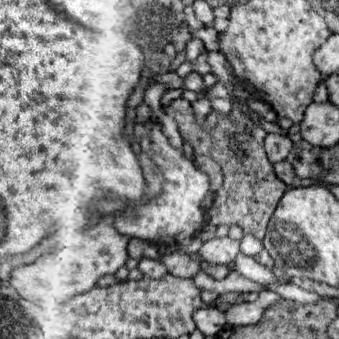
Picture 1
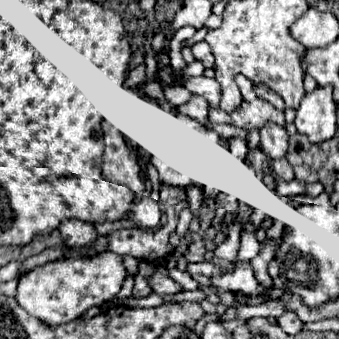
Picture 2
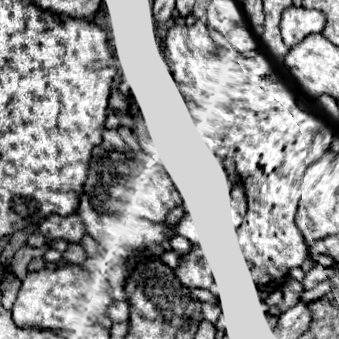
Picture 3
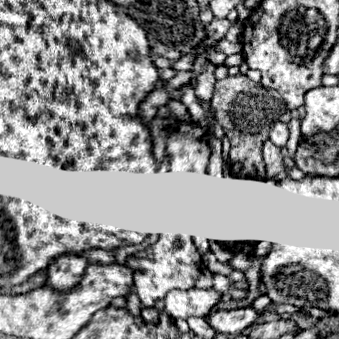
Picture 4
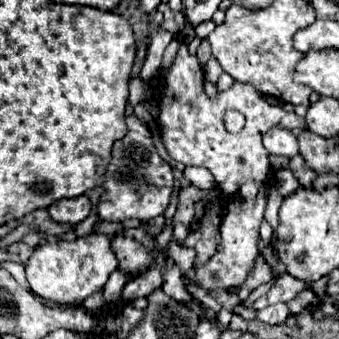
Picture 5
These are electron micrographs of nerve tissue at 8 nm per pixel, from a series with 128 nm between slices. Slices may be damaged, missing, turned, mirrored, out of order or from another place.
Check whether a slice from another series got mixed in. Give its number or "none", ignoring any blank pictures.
none

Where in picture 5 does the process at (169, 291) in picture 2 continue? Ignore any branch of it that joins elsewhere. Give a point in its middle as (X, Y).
(130, 257)

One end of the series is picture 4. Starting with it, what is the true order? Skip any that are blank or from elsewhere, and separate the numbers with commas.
4, 1, 2, 5, 3

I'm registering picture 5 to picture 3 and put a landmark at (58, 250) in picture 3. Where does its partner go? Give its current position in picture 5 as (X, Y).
(66, 225)

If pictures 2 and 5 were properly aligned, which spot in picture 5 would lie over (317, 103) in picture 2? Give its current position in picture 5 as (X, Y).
(326, 106)

